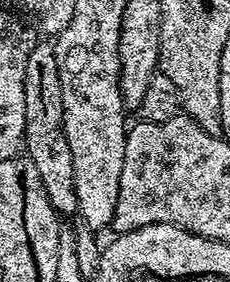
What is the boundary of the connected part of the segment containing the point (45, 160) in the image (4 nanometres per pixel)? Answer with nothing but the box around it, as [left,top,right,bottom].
[24,43,78,217]

